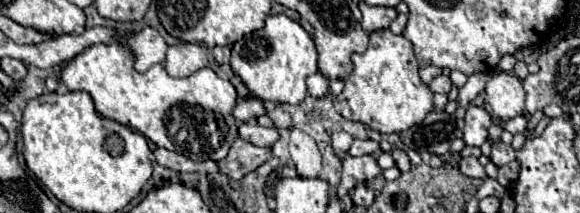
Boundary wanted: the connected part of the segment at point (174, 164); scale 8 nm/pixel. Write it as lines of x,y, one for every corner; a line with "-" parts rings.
158,148
154,152
154,158
160,166
170,168
174,172
207,172
214,173
219,171
218,165
215,161
208,159
204,162
192,162
190,158
178,154
178,152
170,152
166,148

